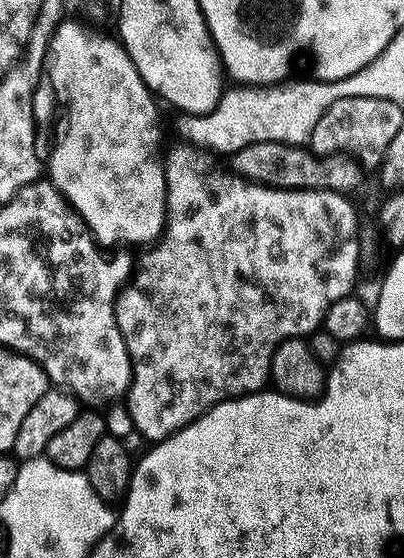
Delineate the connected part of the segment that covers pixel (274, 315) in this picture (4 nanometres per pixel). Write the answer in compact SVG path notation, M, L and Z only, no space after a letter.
M181 144L185 146L177 146L173 151L164 155L165 159L165 183L167 184L167 225L156 244L150 245L144 251L145 255L141 259L136 259L135 269L131 275L131 281L122 286L120 294L117 295L117 327L123 336L123 340L127 344L127 352L129 358L133 361L133 377L129 384L129 393L127 395L127 407L129 409L130 418L133 421L133 429L137 434L141 433L143 437L150 438L150 443L156 444L162 442L167 436L171 436L175 432L179 432L187 424L191 424L199 416L203 416L210 410L216 402L224 402L226 398L239 398L242 394L258 393L270 381L270 370L272 368L272 356L276 349L279 348L281 342L287 341L289 338L302 338L313 333L324 323L327 312L331 308L331 304L335 304L335 300L343 300L350 297L354 293L353 285L357 282L357 258L362 257L361 244L359 241L359 229L357 230L357 214L353 211L353 206L349 203L350 199L346 195L338 194L336 190L283 190L275 186L263 186L259 182L249 182L242 174L234 173L228 165L220 166L216 153L196 146L194 144Z

